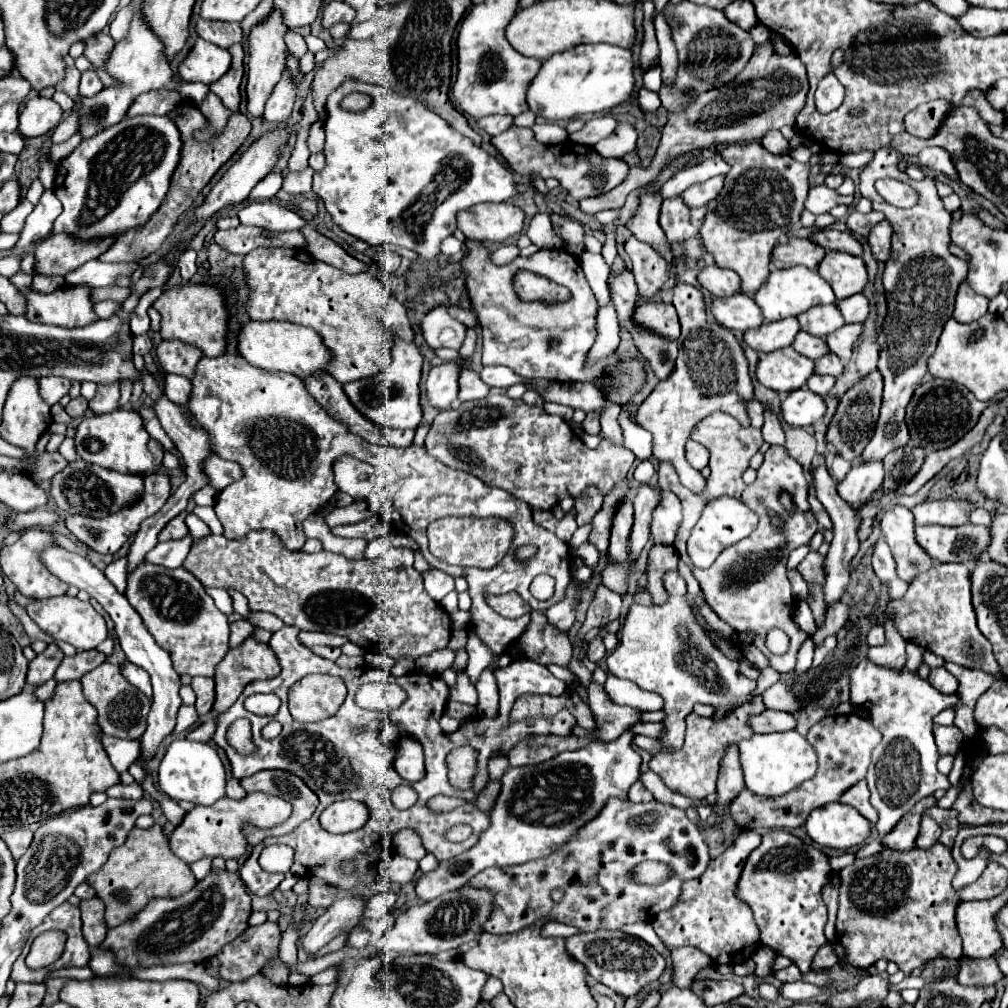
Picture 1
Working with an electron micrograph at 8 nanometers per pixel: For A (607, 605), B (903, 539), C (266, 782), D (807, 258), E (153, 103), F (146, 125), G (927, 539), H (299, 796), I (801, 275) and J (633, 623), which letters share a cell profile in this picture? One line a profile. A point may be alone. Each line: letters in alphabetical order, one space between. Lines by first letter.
A
B
C H
D
E
F
G
I
J

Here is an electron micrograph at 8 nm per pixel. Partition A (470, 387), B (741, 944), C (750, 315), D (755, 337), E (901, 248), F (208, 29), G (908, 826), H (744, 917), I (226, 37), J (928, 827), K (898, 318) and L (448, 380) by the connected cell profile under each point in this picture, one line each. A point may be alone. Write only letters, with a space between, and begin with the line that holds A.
A
B H
C
D
E K
F I
G
J
L

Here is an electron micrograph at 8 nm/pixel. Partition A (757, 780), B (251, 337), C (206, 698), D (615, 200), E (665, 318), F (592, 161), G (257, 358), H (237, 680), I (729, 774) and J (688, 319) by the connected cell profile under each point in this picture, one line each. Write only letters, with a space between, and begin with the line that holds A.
A
B G
C
D
E
F
H
I
J

